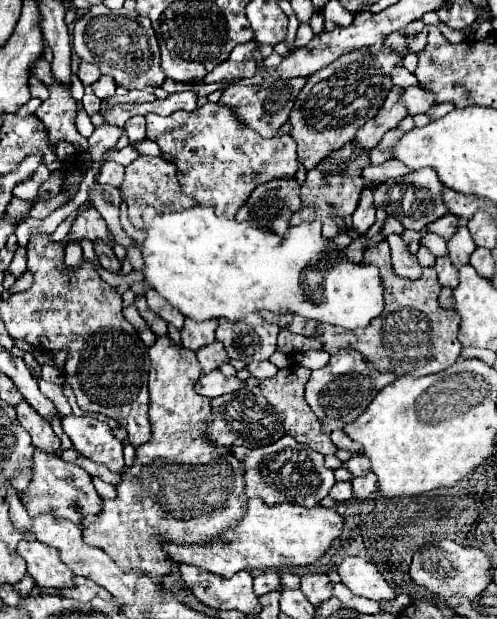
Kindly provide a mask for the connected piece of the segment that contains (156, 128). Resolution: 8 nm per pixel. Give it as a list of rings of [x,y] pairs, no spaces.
[[[207,102],[195,108],[193,112],[177,110],[165,118],[157,114],[147,114],[145,120],[147,120],[147,138],[157,142],[161,154],[171,158],[173,164],[177,166],[177,180],[183,194],[191,196],[193,200],[199,200],[205,206],[211,206],[217,214],[225,218],[235,218],[235,212],[245,204],[255,186],[281,176],[293,178],[299,168],[295,142],[291,140],[289,134],[275,134],[273,138],[263,138],[259,132],[241,122],[241,118],[235,114],[233,108],[223,106],[219,102]]]

